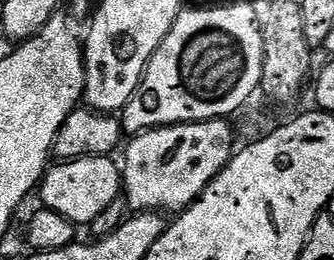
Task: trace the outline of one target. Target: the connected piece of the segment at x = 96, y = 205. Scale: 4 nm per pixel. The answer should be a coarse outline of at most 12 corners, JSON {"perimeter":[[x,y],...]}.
{"perimeter":[[102,155],[56,162],[42,206],[90,225],[121,195],[121,167]]}

